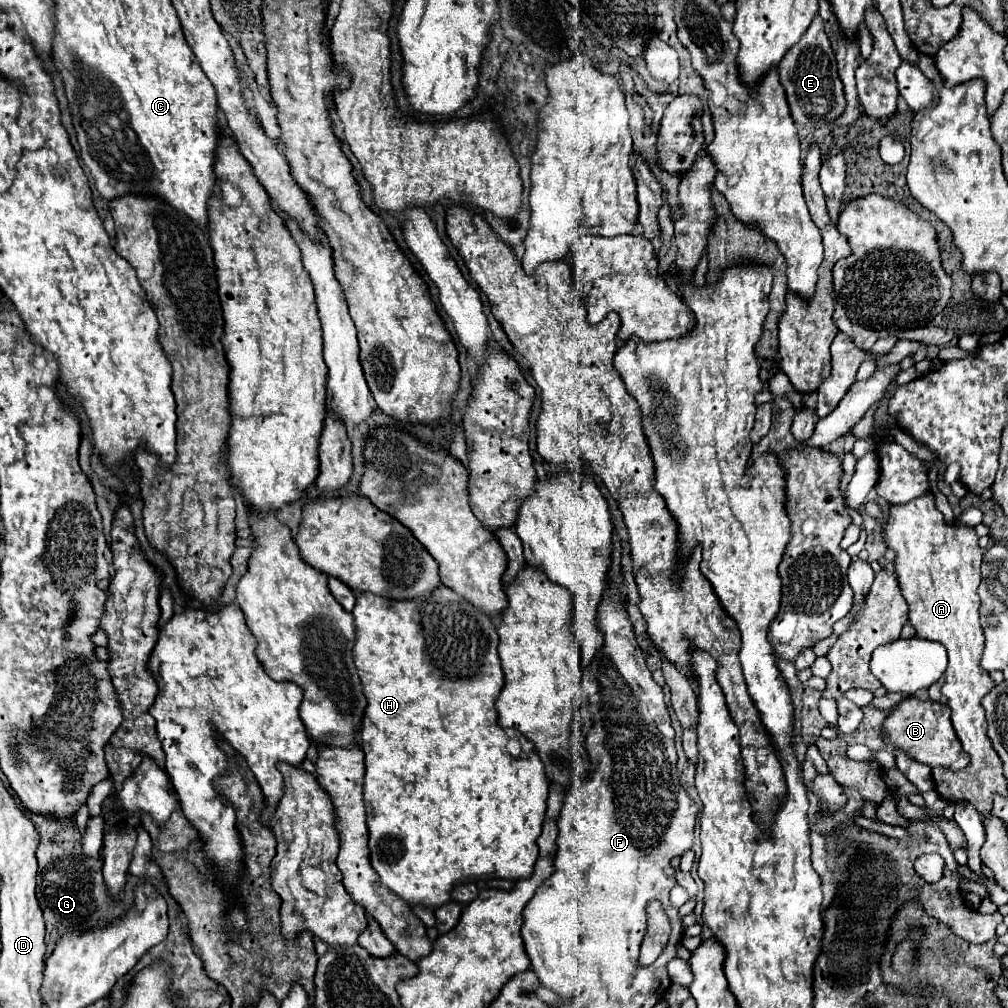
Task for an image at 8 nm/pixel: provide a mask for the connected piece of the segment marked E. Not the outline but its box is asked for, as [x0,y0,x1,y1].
[778,14,846,122]

